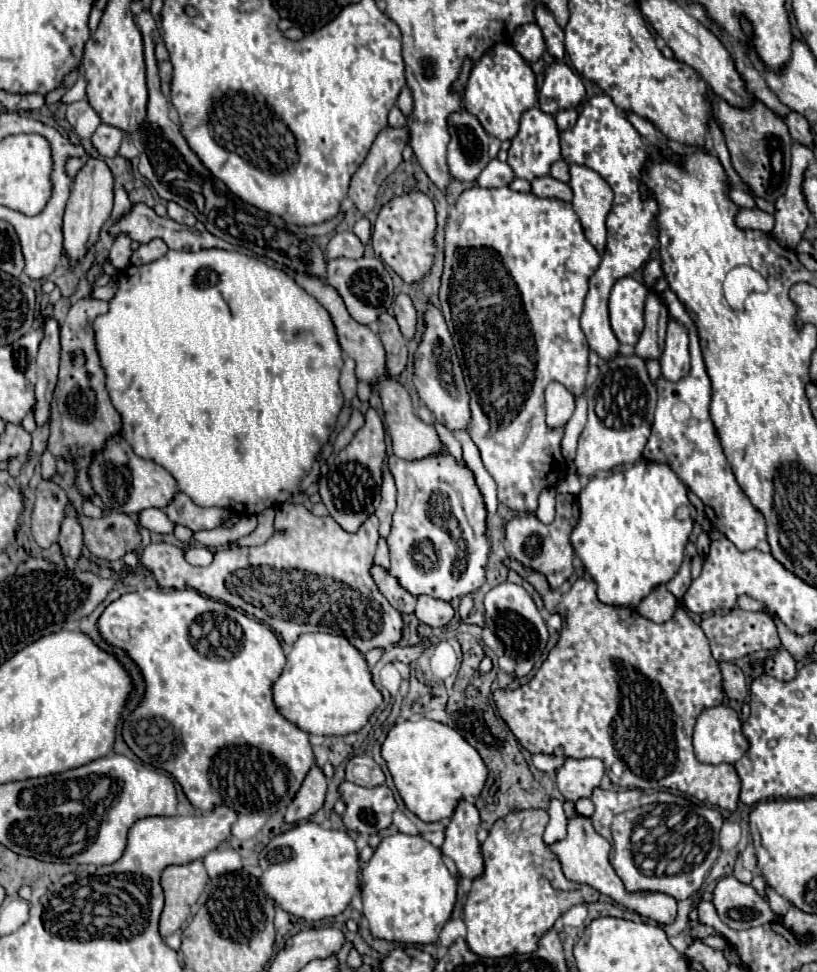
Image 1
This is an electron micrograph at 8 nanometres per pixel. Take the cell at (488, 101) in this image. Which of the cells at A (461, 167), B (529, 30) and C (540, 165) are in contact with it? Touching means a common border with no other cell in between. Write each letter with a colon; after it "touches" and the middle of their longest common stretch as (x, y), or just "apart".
A: touches (478, 120)
B: touches (520, 54)
C: touches (519, 121)

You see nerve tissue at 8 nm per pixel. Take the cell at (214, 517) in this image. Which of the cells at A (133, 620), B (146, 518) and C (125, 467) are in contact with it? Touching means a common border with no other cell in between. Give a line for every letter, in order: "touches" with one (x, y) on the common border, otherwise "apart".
A: apart
B: touches (168, 517)
C: touches (170, 500)

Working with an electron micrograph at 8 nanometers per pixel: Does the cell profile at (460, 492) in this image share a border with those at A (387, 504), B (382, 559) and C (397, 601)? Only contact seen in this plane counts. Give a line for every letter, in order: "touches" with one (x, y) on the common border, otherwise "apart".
A: touches (395, 497)
B: touches (388, 553)
C: touches (400, 583)

